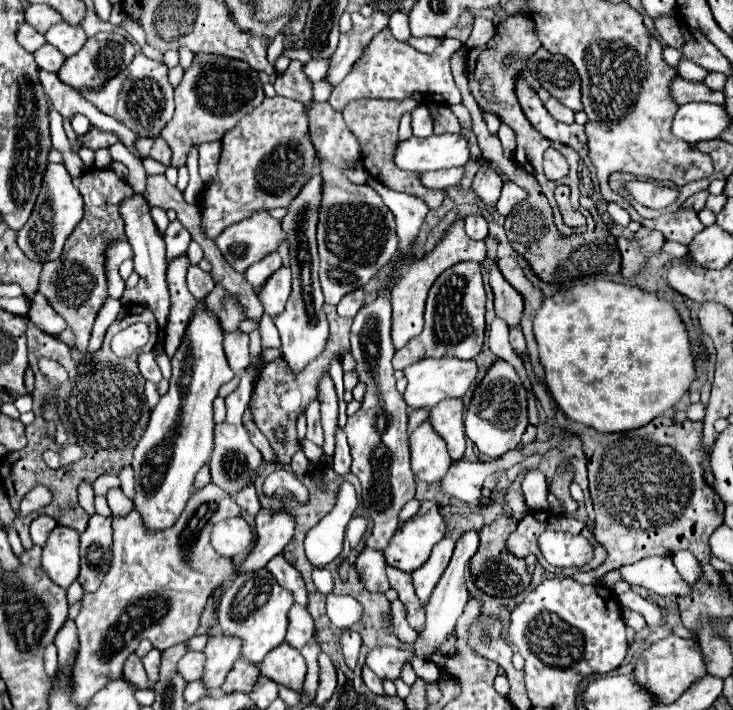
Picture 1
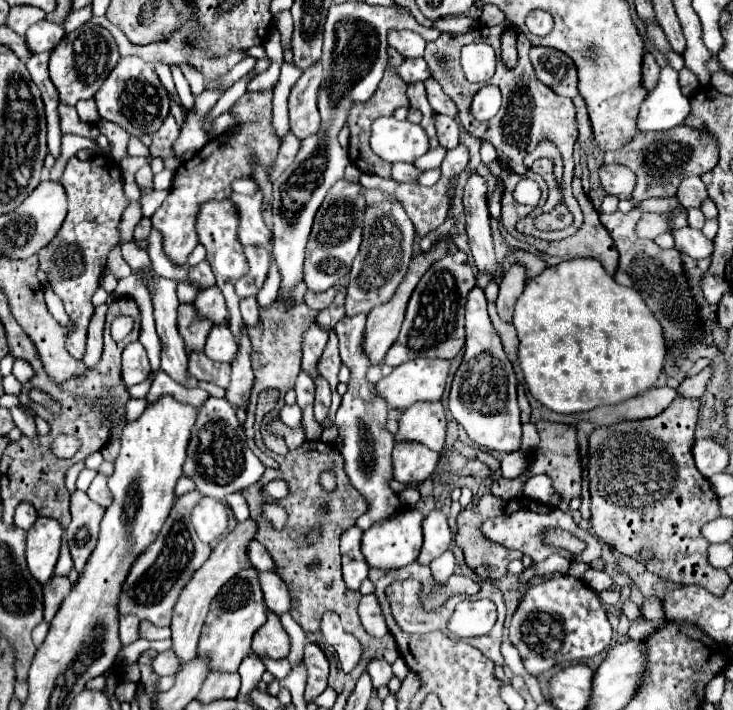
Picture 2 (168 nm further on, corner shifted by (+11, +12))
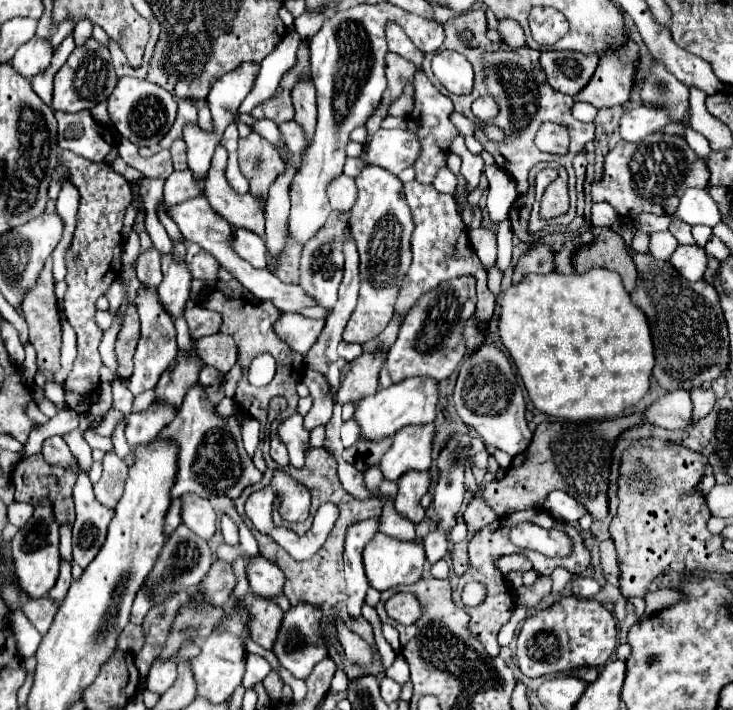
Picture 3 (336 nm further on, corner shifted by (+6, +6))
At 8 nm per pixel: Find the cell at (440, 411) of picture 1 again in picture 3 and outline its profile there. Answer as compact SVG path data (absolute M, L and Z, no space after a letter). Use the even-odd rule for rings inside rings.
M434 424L406 426L392 438L392 446L380 460L384 480L396 482L408 470L428 470L432 464Z

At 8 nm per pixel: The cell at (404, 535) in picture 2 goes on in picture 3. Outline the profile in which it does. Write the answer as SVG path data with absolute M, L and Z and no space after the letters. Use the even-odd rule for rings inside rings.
M382 532L376 534L374 540L370 540L370 544L366 544L362 560L364 560L364 570L366 570L366 578L370 586L380 592L390 590L392 586L400 586L400 584L414 584L416 580L422 578L424 564L426 564L424 548L418 542L402 542Z

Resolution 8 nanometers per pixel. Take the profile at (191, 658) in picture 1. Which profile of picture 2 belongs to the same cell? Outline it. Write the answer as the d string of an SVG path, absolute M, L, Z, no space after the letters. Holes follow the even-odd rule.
M173 648L157 654L157 658L153 660L153 670L159 676L169 676L179 670L179 660L177 660L177 656L173 656Z

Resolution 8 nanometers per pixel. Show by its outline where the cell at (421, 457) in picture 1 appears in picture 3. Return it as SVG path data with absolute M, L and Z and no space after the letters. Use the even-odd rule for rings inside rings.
M406 472L402 480L398 480L398 494L394 498L394 508L402 518L410 518L410 522L420 524L426 516L426 510L420 504L420 498L428 492L430 472Z

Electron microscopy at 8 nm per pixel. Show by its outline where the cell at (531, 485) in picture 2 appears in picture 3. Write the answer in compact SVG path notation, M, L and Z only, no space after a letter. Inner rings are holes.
M556 490L550 492L544 508L554 514L554 518L562 520L562 522L578 522L586 512L586 508L582 504L578 504L574 498L570 498L566 492Z

